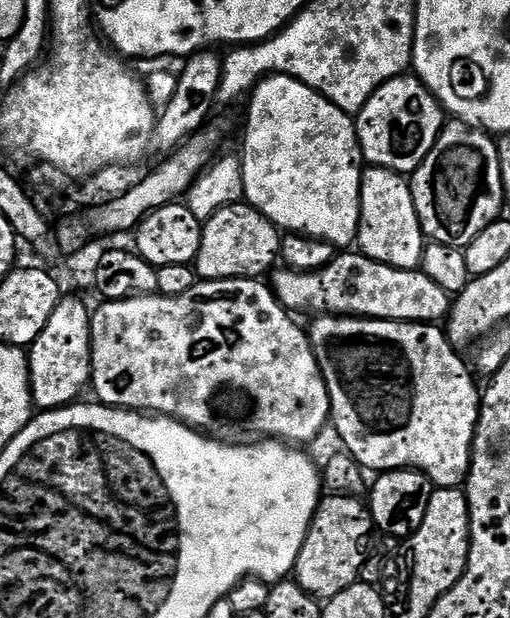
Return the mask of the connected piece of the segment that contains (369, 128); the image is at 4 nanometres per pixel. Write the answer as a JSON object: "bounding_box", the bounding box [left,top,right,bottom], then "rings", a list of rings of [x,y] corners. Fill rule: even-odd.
{"bounding_box":[356,74,444,174],"rings":[[[403,74],[384,82],[368,98],[368,102],[356,114],[359,146],[367,165],[375,168],[387,168],[389,172],[411,174],[425,160],[425,156],[433,150],[444,127],[444,109],[436,97],[422,85],[414,74]]]}

